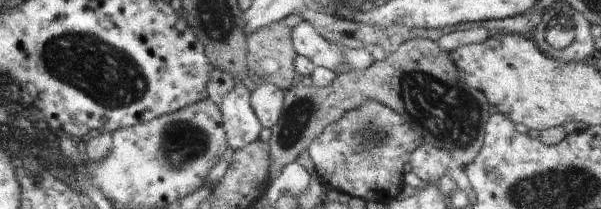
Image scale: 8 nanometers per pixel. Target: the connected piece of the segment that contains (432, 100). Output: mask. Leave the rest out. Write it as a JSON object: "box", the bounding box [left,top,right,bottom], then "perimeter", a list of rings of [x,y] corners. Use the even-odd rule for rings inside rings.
{"box":[268,38,491,184],"perimeter":[[[428,38],[406,40],[392,53],[388,53],[383,60],[375,61],[366,69],[354,69],[338,74],[334,81],[326,87],[310,86],[298,82],[283,92],[284,107],[279,114],[278,123],[271,129],[269,140],[268,179],[270,184],[282,173],[284,167],[296,162],[299,155],[307,151],[312,140],[320,137],[328,125],[336,123],[346,111],[360,107],[362,101],[366,99],[372,99],[396,111],[402,117],[402,121],[420,135],[422,144],[430,143],[442,151],[448,151],[452,155],[454,164],[463,168],[472,163],[478,155],[484,141],[486,124],[491,116],[488,111],[489,101],[484,94],[470,87],[468,83],[462,82],[458,69],[456,69],[456,63],[450,57],[450,52],[442,51],[437,42]]]}

